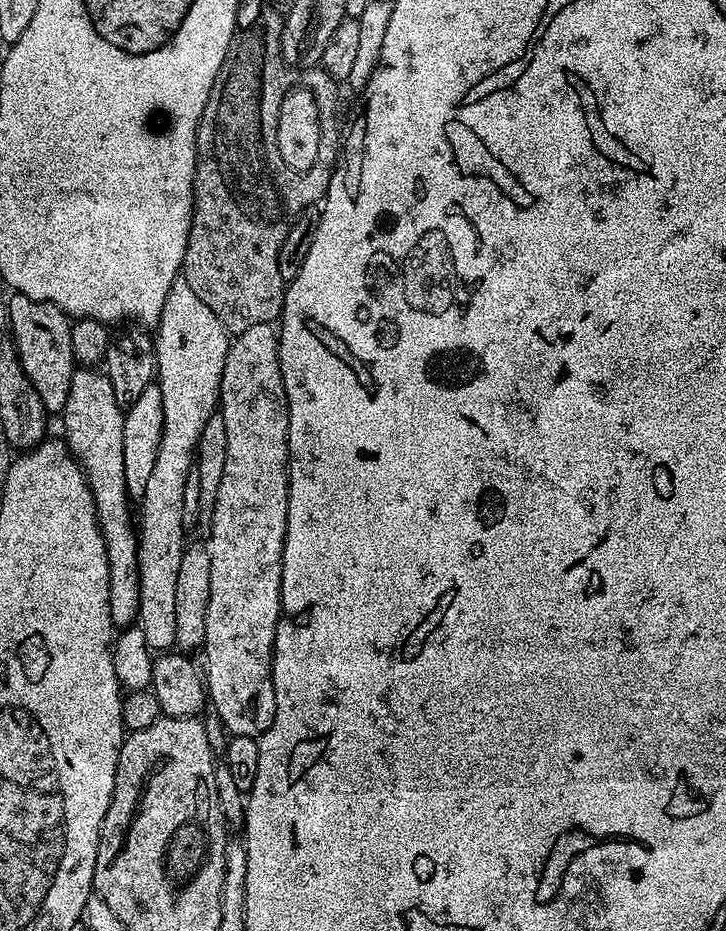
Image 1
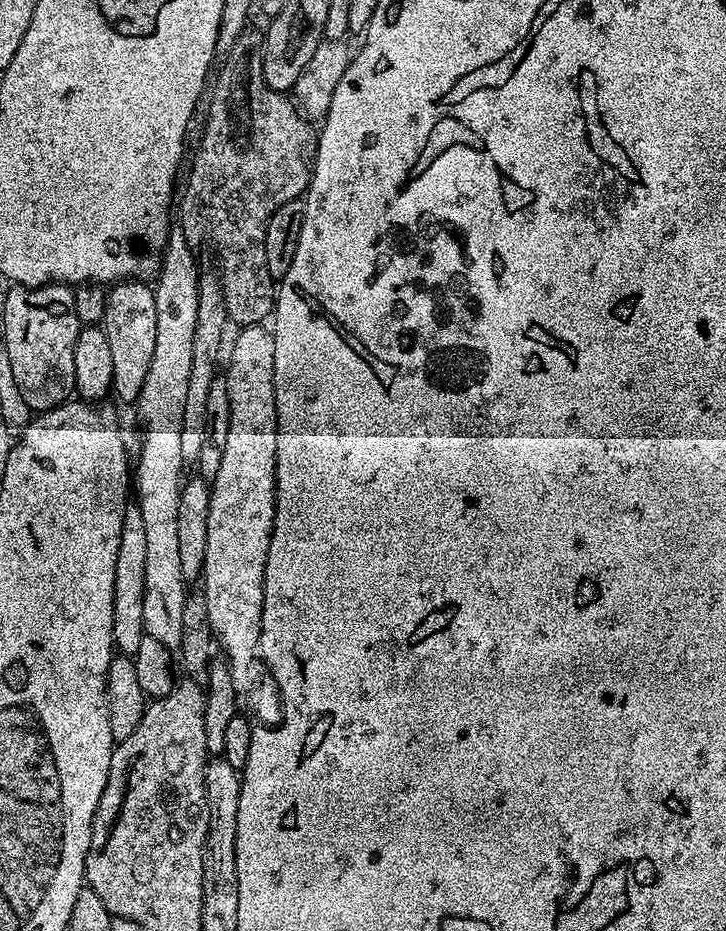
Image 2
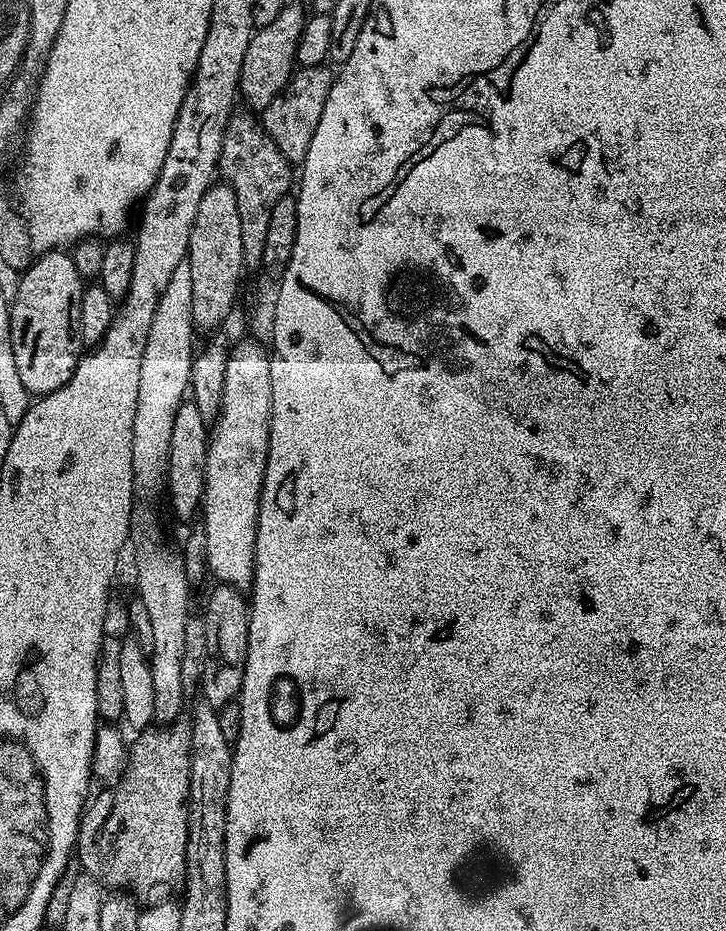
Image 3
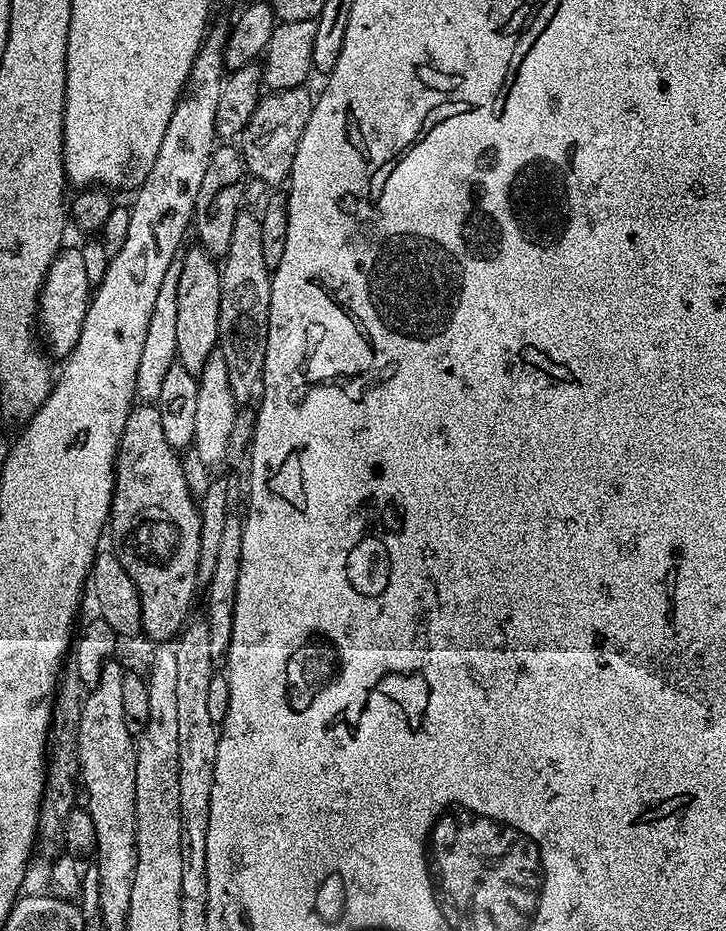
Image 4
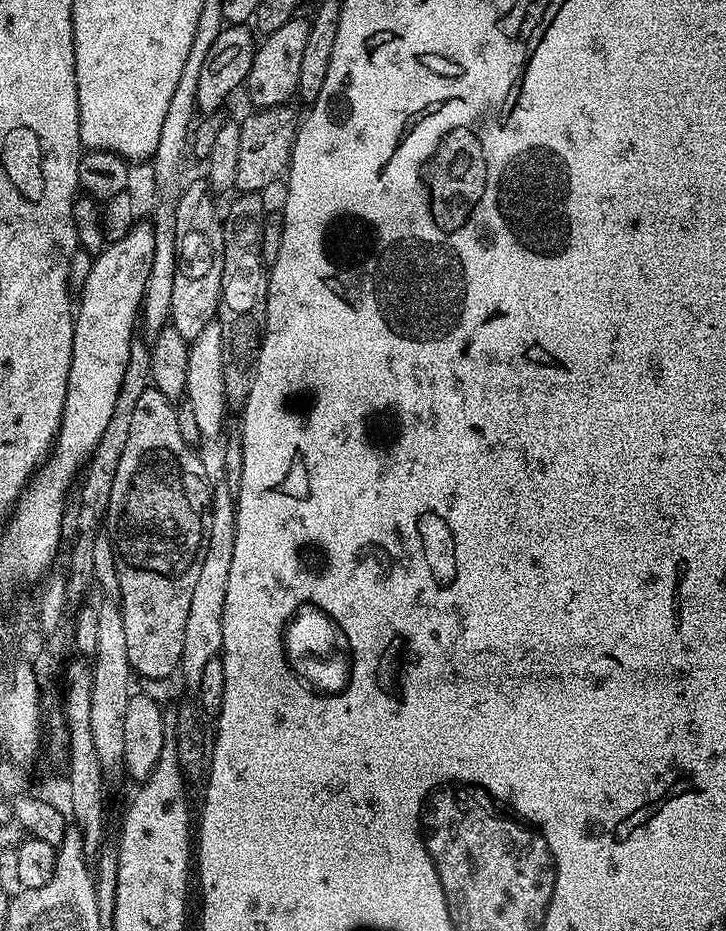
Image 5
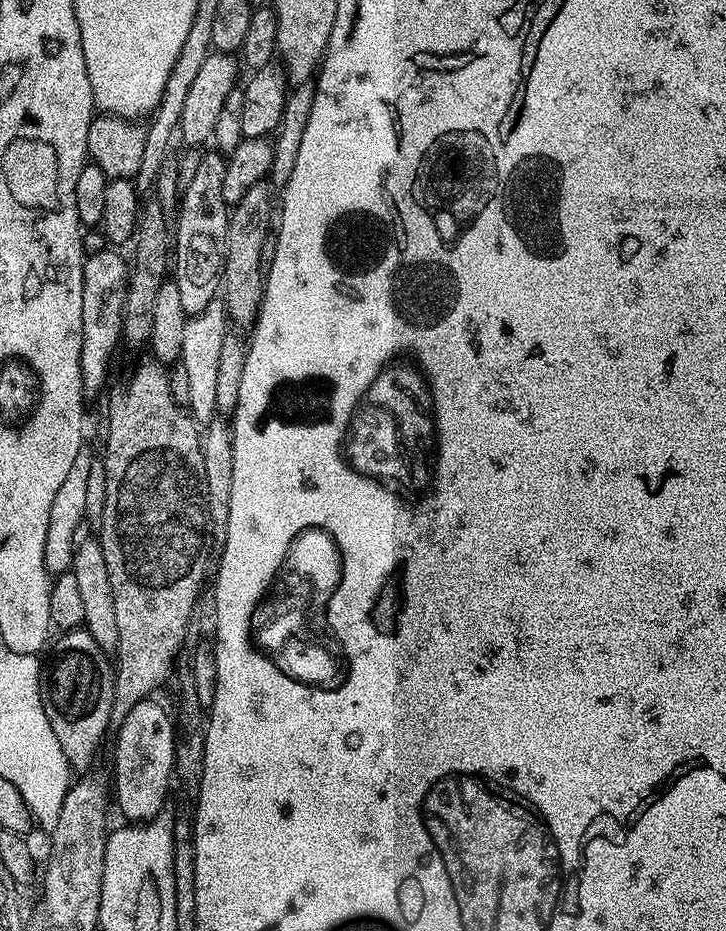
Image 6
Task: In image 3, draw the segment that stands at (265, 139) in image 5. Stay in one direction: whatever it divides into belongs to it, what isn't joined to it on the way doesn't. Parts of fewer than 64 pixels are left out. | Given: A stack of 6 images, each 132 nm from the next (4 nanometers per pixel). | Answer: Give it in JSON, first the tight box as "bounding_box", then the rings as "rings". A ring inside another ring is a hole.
{"bounding_box":[260,64,335,164],"rings":[[[324,64],[310,68],[299,67],[279,96],[274,98],[274,102],[262,110],[260,123],[264,131],[292,164],[303,163],[314,130],[321,121],[322,110],[325,109],[329,90],[335,80],[333,71],[327,68]]]}

